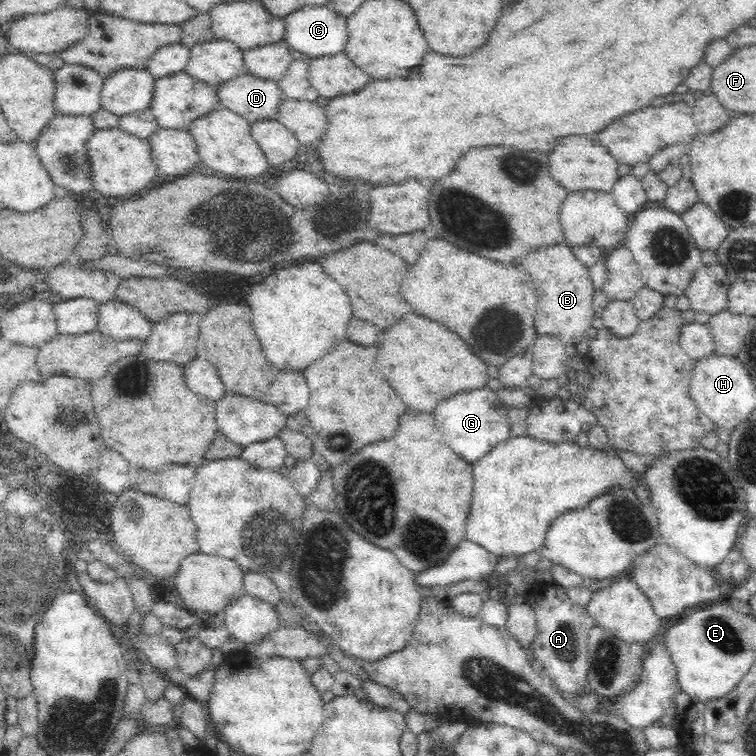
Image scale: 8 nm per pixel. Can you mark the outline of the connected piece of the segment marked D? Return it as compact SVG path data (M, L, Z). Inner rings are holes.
M246 72L216 86L219 103L240 113L251 123L274 119L288 95L275 77L258 76Z

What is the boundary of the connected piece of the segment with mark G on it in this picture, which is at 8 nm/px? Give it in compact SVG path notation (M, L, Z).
M487 386L464 390L438 402L434 408L436 428L442 432L444 442L464 460L474 462L490 452L499 442L511 436L511 424L508 421L509 407L497 392Z

